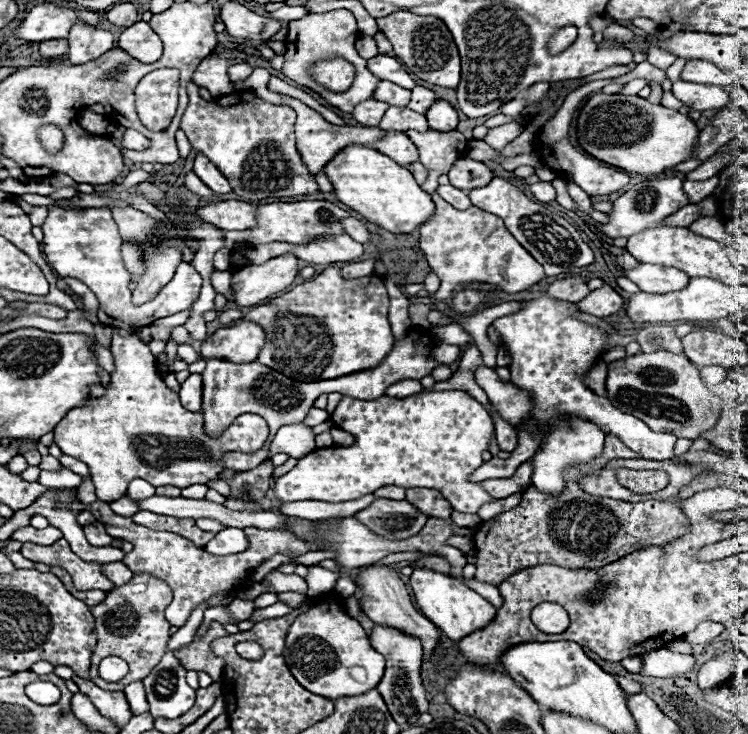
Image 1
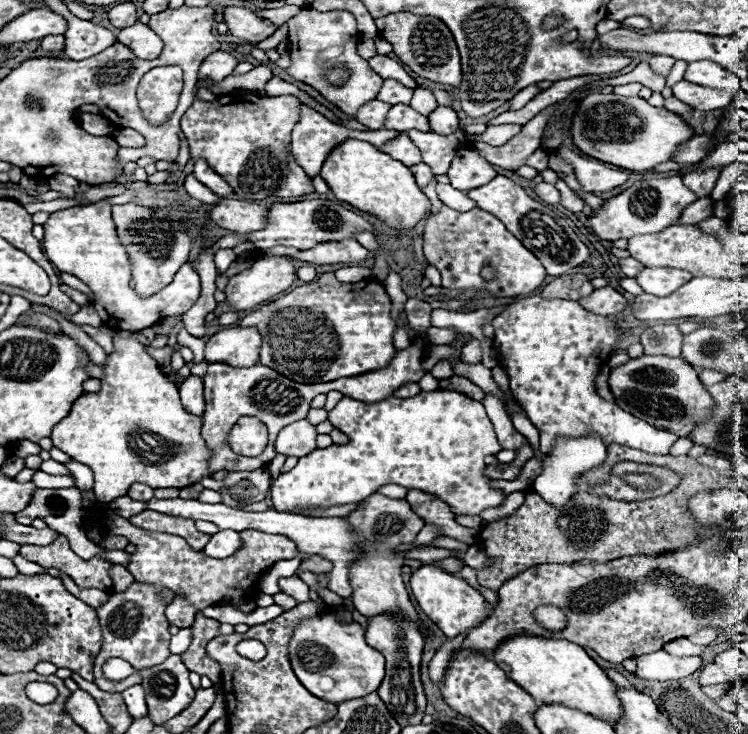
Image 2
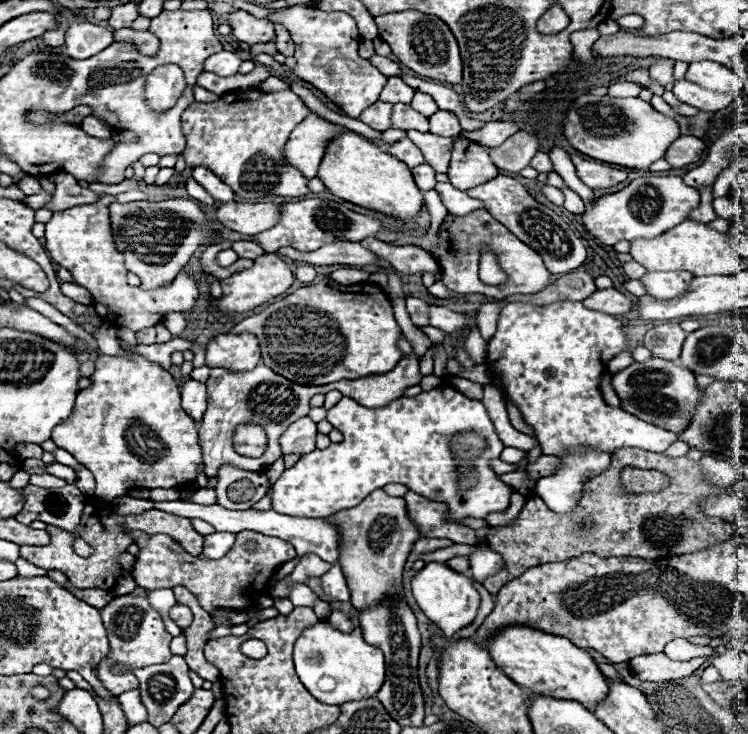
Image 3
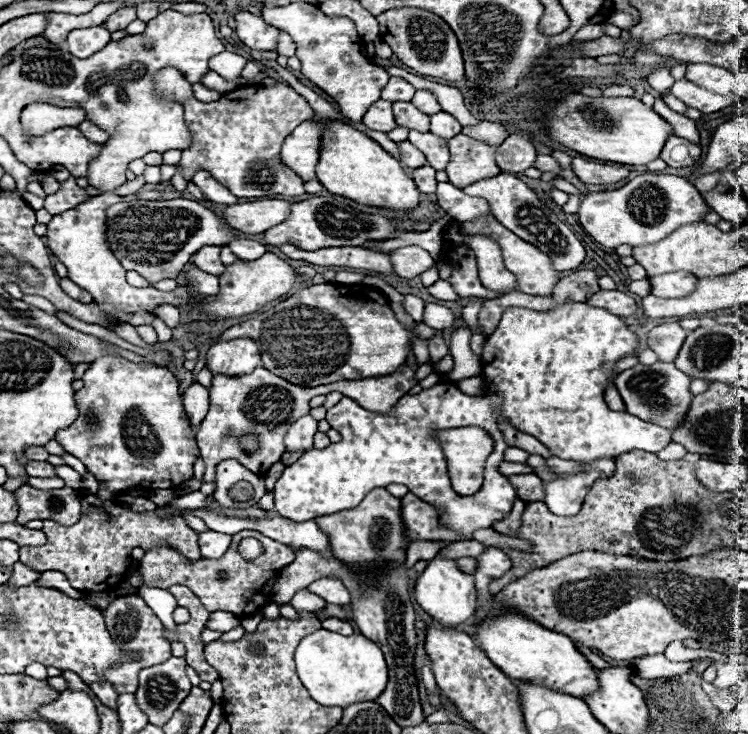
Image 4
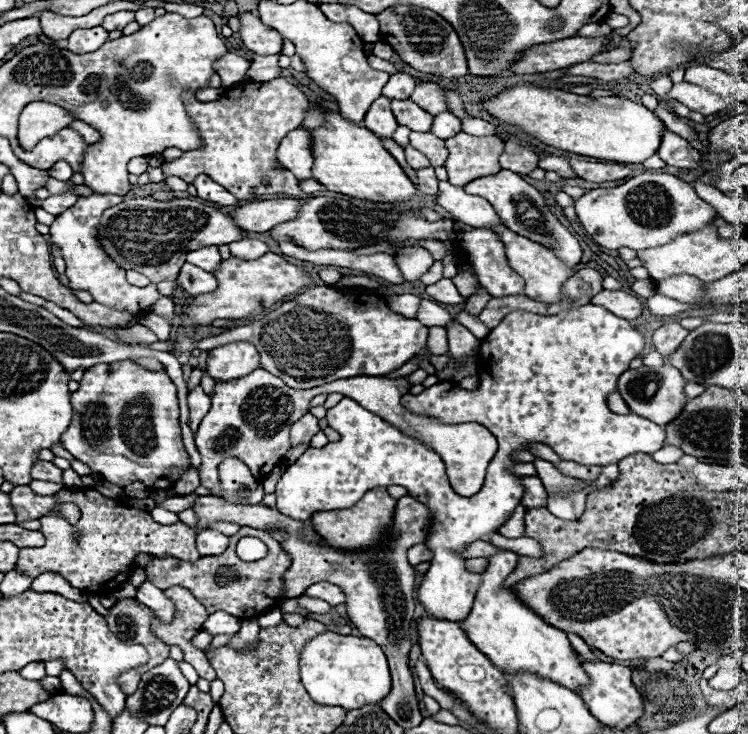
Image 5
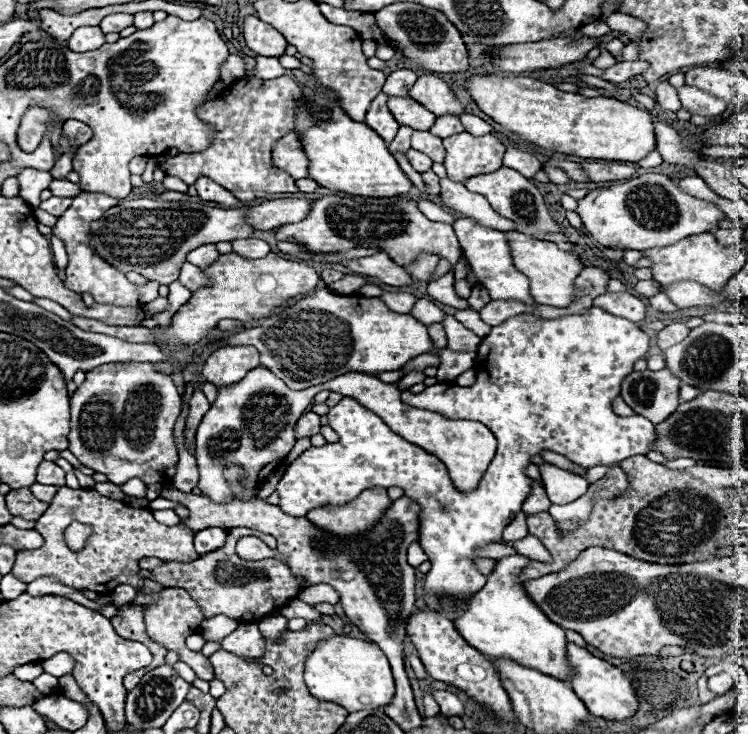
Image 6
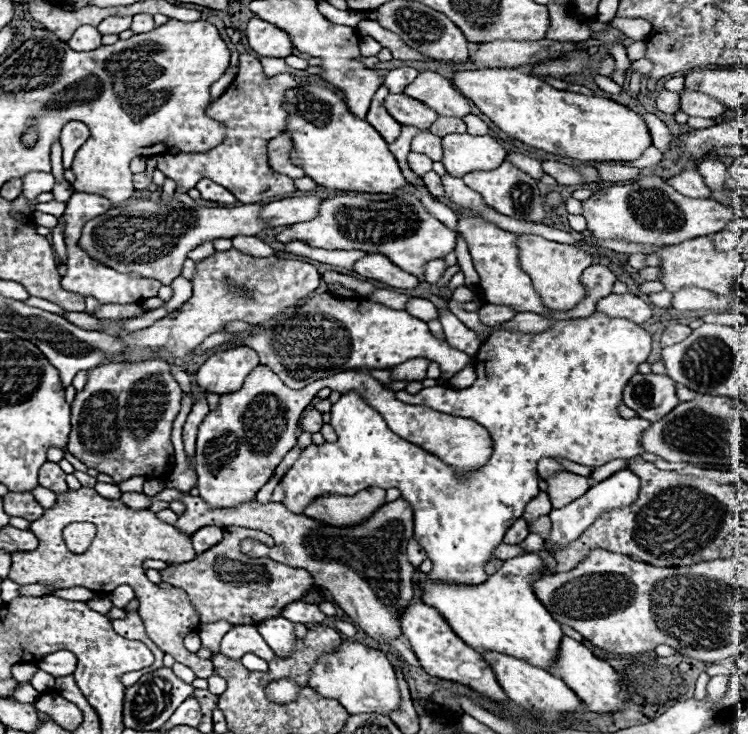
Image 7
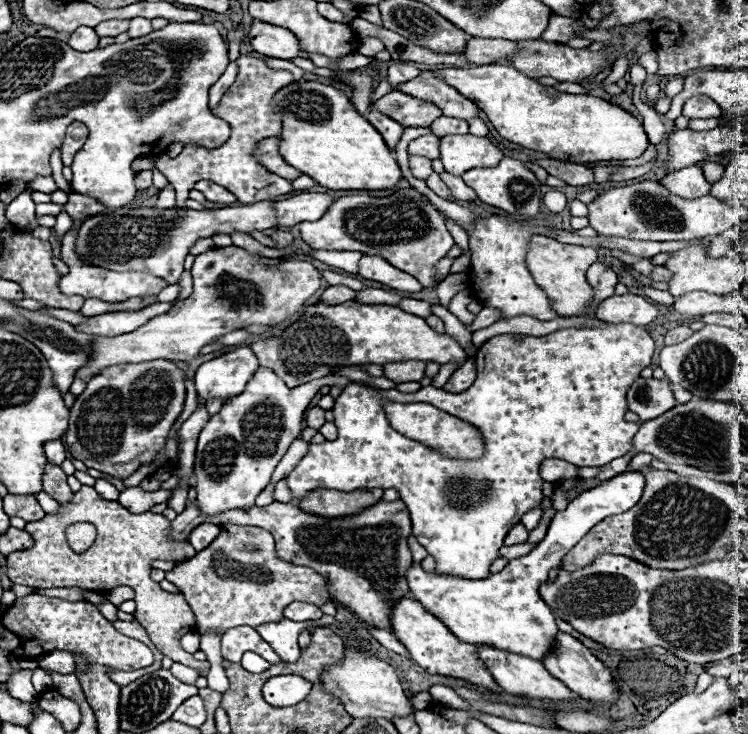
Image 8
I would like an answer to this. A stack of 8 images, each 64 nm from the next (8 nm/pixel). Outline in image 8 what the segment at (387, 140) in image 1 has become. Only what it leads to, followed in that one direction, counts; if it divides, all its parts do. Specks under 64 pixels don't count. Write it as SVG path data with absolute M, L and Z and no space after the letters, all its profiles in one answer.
M410 156L410 170L416 178L426 180L434 170L432 170L432 160L422 158L422 156Z

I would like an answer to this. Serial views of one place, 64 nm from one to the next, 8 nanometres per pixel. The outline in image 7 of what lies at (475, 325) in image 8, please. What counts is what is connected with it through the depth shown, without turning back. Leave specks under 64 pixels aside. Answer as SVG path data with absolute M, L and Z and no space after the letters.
M486 304L478 312L480 312L480 322L490 326L490 328L500 326L502 322L508 322L508 320L512 320L518 314L518 312L514 312L514 308L498 306L498 304Z

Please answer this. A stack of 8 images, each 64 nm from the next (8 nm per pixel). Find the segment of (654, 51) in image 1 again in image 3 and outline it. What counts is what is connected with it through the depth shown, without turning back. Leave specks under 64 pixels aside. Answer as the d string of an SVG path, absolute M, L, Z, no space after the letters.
M658 58L652 66L650 66L650 76L652 80L660 82L662 86L666 86L670 80L672 80L672 68L674 68L674 62L668 60L668 58Z

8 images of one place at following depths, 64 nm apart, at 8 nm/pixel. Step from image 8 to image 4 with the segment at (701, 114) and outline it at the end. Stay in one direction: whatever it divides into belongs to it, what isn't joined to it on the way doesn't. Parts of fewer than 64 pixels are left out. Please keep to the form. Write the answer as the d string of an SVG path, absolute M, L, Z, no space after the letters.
M686 78L674 82L670 92L676 98L680 98L686 106L700 110L702 114L712 114L712 112L724 110L724 108L728 108L732 104L732 98L724 98L720 94L712 94L712 92L688 82Z

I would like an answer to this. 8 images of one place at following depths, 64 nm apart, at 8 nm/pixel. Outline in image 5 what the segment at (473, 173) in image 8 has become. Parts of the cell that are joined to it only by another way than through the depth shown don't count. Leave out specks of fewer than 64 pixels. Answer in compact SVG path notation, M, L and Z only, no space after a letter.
M500 170L494 176L484 176L484 178L472 180L470 184L464 186L464 190L472 192L472 196L484 196L494 206L496 214L500 216L500 220L506 228L510 228L512 232L516 232L520 236L526 236L532 242L538 242L538 244L544 244L546 248L552 248L556 252L556 256L560 260L564 260L564 266L576 266L580 262L582 248L580 248L578 240L548 210L540 192L534 186L530 186L528 182L524 182L524 178L520 178L516 172Z

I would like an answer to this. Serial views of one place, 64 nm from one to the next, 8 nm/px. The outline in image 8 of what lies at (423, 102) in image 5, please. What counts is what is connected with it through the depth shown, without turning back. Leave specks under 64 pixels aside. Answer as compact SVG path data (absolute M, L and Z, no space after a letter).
M420 72L420 76L416 76L414 80L400 84L400 90L420 100L428 100L430 104L436 104L444 112L444 116L460 120L470 120L478 116L476 104L460 96L460 92L456 92L456 88L452 88L450 84L444 84L444 80L436 78L434 72Z

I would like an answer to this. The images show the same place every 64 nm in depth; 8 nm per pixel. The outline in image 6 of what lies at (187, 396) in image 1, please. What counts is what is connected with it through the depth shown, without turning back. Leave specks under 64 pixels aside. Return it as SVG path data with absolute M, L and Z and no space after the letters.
M200 388L194 390L194 394L192 394L192 398L190 398L190 414L188 414L188 418L186 418L186 438L188 438L190 442L194 442L196 428L198 428L198 424L200 424L200 420L204 418L204 414L208 412L208 408L210 408L210 402L206 400L204 392L202 392Z

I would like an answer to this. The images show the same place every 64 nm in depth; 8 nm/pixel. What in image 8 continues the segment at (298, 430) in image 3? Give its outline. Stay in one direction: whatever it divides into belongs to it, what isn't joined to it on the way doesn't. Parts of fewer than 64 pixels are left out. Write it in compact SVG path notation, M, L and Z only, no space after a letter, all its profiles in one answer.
M314 406L314 408L310 408L308 410L308 414L306 414L306 418L304 418L304 422L306 422L306 426L310 426L310 428L320 428L326 420L324 420L324 410L322 408L318 408L318 406Z

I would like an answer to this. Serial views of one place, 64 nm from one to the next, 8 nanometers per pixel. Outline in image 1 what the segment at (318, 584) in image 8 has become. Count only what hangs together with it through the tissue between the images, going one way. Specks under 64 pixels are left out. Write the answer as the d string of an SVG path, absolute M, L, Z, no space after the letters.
M76 500L70 508L76 514L80 514L84 510L92 512L96 516L96 520L106 526L106 532L110 536L132 542L133 550L127 553L122 560L132 572L148 572L148 574L168 582L168 586L174 590L174 602L166 608L166 620L172 626L184 626L190 612L194 610L194 606L198 606L200 602L206 602L216 592L222 592L222 590L238 592L238 588L242 588L250 580L250 572L262 560L270 558L272 554L286 554L290 558L296 558L306 552L324 550L324 544L320 544L316 540L300 540L294 532L288 532L286 528L276 528L276 530L244 528L244 532L250 540L250 548L246 552L232 554L232 556L212 556L210 552L204 552L204 548L196 548L196 544L192 544L188 538L182 538L182 536L178 536L174 532L166 532L166 530L150 530L150 528L134 524L130 518L122 518L122 516L114 514L110 510L110 506L102 500L96 500L92 504L82 504L80 500Z

